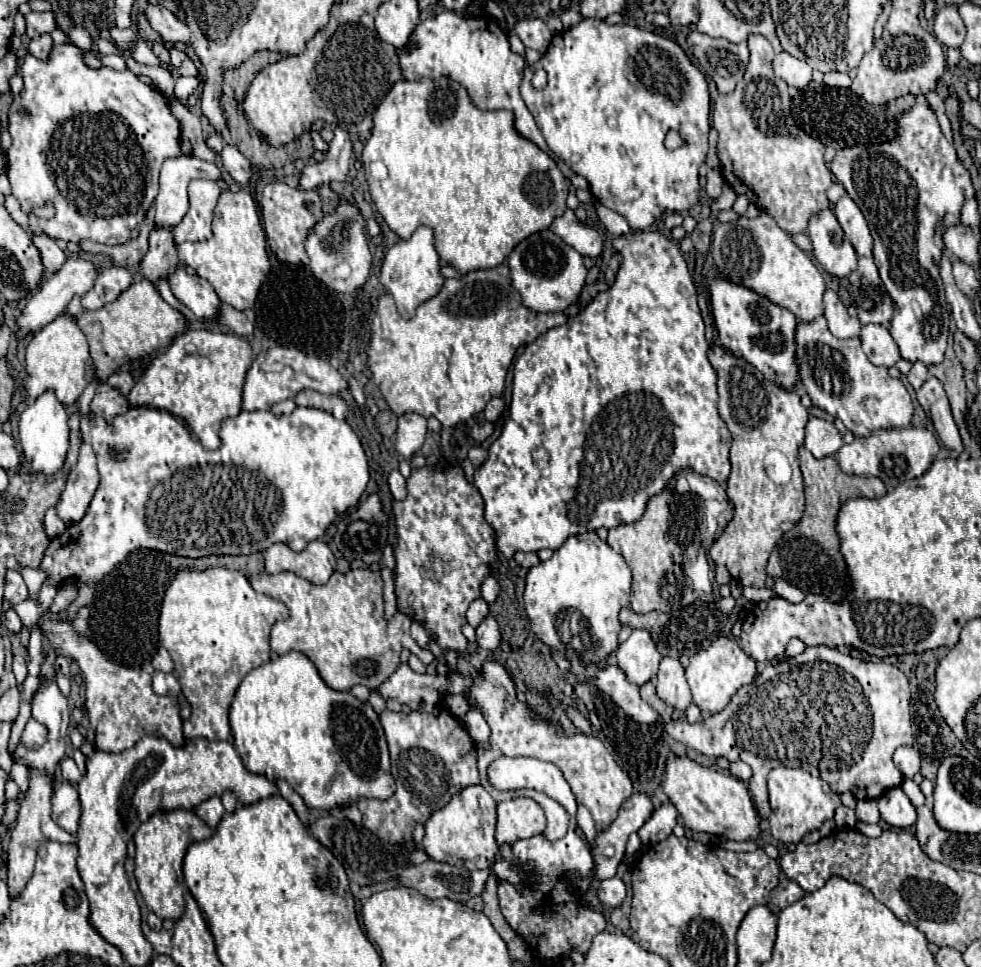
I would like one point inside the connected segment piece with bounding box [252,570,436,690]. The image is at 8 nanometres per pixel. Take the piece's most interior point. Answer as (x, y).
(340, 626)

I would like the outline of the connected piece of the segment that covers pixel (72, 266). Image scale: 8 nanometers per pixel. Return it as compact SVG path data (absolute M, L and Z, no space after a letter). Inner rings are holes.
M68 258L64 262L64 266L50 276L46 276L40 284L40 290L28 298L28 304L26 308L22 310L22 316L16 320L18 324L18 332L16 336L22 338L26 336L28 332L34 332L34 330L40 330L42 326L50 324L54 318L58 318L58 314L64 314L66 306L70 304L70 300L74 296L82 296L90 290L90 286L94 286L96 282L96 276L98 276L98 270L96 270L96 264L92 260L84 260L84 258Z

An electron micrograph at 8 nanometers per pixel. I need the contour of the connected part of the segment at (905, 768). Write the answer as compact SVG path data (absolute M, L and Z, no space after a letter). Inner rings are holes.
M902 746L894 752L894 764L906 778L912 778L920 771L920 754L912 746Z

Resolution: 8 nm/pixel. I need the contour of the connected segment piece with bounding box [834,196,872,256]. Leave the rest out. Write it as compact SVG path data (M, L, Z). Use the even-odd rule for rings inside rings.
M844 196L836 202L834 214L846 232L846 238L852 242L858 256L872 256L872 236L868 224L850 196Z

